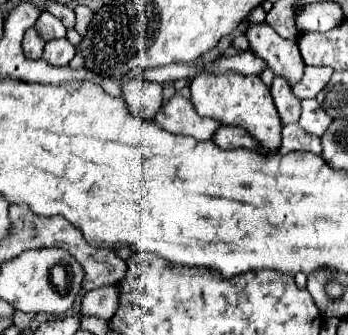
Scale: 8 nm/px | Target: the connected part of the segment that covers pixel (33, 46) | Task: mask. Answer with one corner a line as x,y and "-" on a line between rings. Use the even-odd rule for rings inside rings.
29,28
23,36
23,54
25,54
25,58
39,60
41,54
43,54
43,46
45,46
45,42
39,38
35,28

